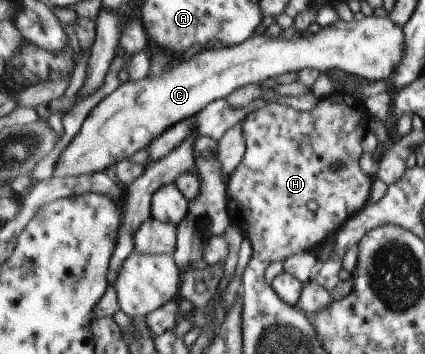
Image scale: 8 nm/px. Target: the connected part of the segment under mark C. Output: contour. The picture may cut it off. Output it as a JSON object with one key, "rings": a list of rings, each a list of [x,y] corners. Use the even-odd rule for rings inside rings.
{"rings":[[[364,17],[360,21],[342,21],[337,19],[329,26],[314,35],[300,34],[292,39],[254,35],[238,46],[205,49],[189,61],[178,60],[163,73],[149,74],[140,81],[120,84],[110,95],[106,96],[85,119],[80,131],[62,152],[55,165],[53,176],[60,178],[82,176],[105,171],[110,165],[117,165],[123,160],[131,160],[138,151],[148,147],[168,129],[182,121],[194,118],[210,103],[230,98],[238,89],[249,84],[260,84],[262,81],[284,73],[299,72],[302,69],[315,69],[322,74],[332,69],[342,70],[355,79],[366,81],[386,81],[392,77],[402,61],[405,49],[403,28],[396,26],[389,17]]]}

